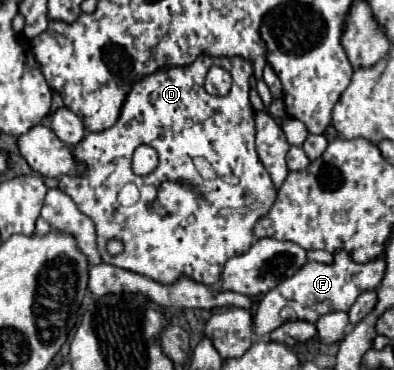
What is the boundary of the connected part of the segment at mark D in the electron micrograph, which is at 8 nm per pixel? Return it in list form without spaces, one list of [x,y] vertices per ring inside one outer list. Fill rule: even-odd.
[[[200,56],[190,66],[158,70],[146,76],[142,82],[134,84],[122,106],[122,114],[112,128],[94,134],[90,132],[76,146],[74,158],[80,160],[86,170],[76,176],[62,176],[58,188],[72,196],[80,212],[90,216],[96,224],[102,262],[138,272],[156,280],[158,284],[174,284],[184,276],[204,286],[214,286],[220,280],[224,262],[250,250],[254,242],[254,224],[270,212],[278,196],[278,188],[272,184],[270,174],[262,166],[254,148],[256,122],[252,104],[248,100],[250,74],[250,62],[246,62],[244,58],[224,56]],[[214,64],[230,70],[232,74],[232,90],[226,96],[210,96],[204,90],[206,72]],[[140,144],[150,144],[160,156],[156,170],[146,176],[136,176],[130,168],[132,152]],[[196,156],[204,156],[214,166],[218,176],[238,176],[238,183],[204,180],[194,168],[192,160]],[[162,180],[182,180],[184,184],[194,186],[194,190],[198,190],[218,210],[226,208],[228,214],[216,214],[212,216],[212,222],[190,224],[186,236],[174,236],[174,232],[170,234],[164,230],[146,230],[146,220],[140,220],[140,216],[146,216],[150,208],[150,198]],[[128,182],[134,182],[140,188],[142,198],[130,208],[120,208],[116,196],[120,188]],[[248,194],[250,206],[246,206]],[[110,238],[118,238],[124,242],[122,254],[110,256],[106,252],[106,242]]]

